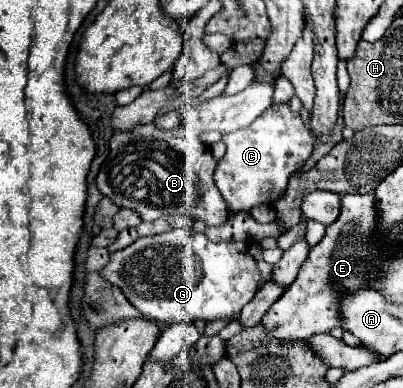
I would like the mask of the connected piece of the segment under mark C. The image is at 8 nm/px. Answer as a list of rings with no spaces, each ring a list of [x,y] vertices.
[[[272,105],[268,107],[268,111],[264,111],[264,115],[260,115],[250,127],[236,131],[232,135],[224,137],[224,143],[228,145],[226,155],[220,159],[216,171],[214,171],[214,183],[222,195],[222,199],[228,205],[230,213],[238,213],[238,211],[250,211],[256,205],[262,203],[274,203],[280,195],[280,191],[286,189],[288,177],[298,171],[296,165],[300,161],[306,161],[312,157],[314,151],[314,139],[310,135],[310,131],[304,127],[302,117],[292,113],[288,105]]]

